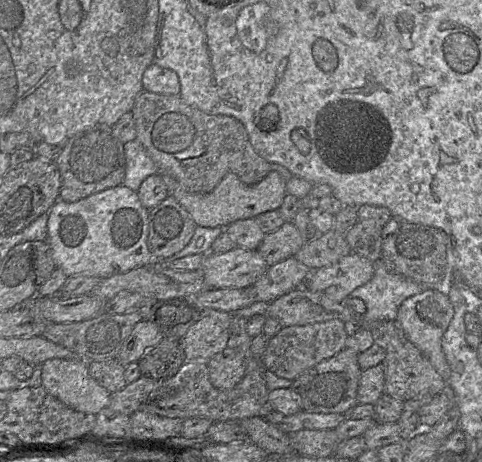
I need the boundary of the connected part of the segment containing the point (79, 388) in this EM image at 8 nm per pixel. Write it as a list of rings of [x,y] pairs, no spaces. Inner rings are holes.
[[[48,359],[40,368],[42,387],[67,407],[78,412],[97,415],[103,408],[109,406],[111,393],[90,376],[87,362],[83,359]]]

